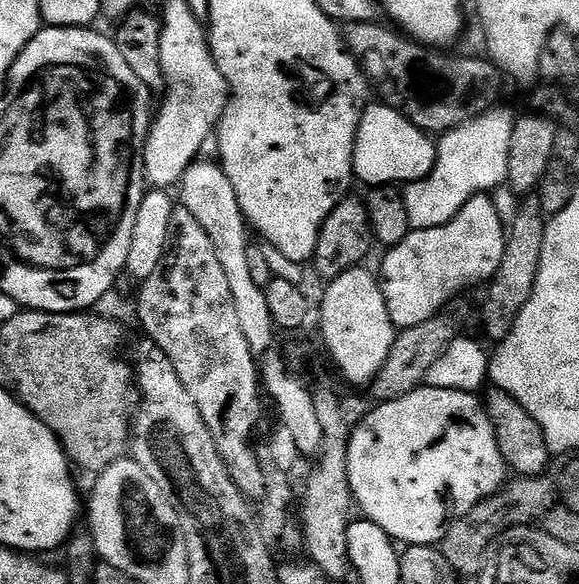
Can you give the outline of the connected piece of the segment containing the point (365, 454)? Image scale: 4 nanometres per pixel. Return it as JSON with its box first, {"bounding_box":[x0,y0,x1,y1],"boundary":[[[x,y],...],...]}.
{"bounding_box":[347,387,509,546],"boundary":[[[420,387],[409,395],[374,407],[376,409],[365,414],[363,422],[351,431],[347,470],[354,504],[366,520],[377,523],[377,527],[388,533],[394,542],[404,546],[438,546],[452,521],[473,511],[484,497],[498,493],[509,477],[484,402],[474,393]]]}

